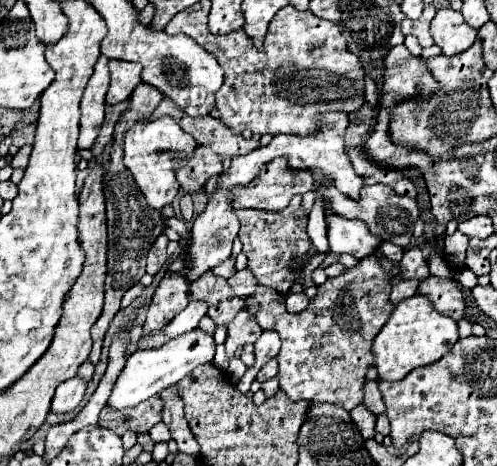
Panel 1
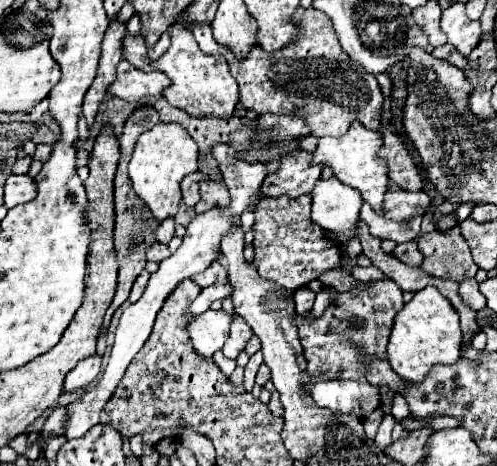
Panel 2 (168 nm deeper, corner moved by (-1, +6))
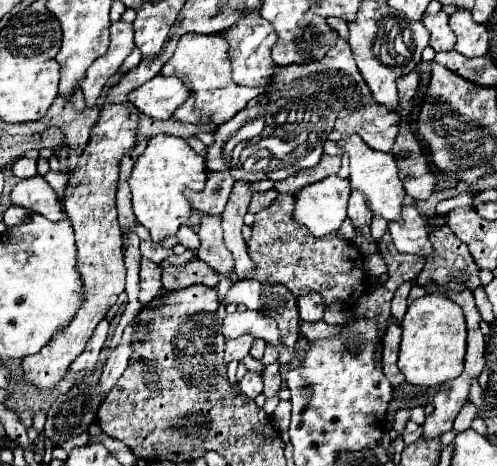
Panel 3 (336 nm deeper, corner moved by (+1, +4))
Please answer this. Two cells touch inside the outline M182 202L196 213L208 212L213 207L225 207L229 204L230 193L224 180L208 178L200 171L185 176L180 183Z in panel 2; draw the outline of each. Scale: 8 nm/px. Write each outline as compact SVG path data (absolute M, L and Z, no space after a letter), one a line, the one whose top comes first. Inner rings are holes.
M200 171L192 172L188 176L185 176L180 183L180 192L182 192L182 202L184 202L190 208L193 208L198 204L200 200L199 182L201 180L208 179L208 176L202 174Z
M208 178L201 180L198 185L200 200L194 206L196 213L208 212L213 207L225 207L229 204L230 193L224 180Z

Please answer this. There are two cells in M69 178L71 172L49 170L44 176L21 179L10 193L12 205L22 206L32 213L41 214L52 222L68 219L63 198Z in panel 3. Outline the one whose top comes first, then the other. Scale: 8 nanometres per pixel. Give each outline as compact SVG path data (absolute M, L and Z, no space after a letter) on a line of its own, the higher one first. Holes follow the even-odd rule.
M49 170L44 176L44 180L51 186L59 198L63 199L64 191L66 190L67 184L69 183L69 178L71 178L71 172L53 172Z
M43 176L21 179L10 194L12 205L22 206L32 213L41 214L52 222L68 219L63 199L59 198Z

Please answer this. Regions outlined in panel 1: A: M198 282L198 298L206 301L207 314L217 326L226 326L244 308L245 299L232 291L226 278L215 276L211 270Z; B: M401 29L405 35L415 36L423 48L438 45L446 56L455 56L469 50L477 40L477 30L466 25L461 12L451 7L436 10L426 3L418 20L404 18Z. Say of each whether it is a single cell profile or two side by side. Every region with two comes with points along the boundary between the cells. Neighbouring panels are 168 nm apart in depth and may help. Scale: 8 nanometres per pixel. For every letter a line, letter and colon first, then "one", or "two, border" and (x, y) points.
A: one
B: two, border (437, 10), (430, 22), (430, 35), (435, 43)

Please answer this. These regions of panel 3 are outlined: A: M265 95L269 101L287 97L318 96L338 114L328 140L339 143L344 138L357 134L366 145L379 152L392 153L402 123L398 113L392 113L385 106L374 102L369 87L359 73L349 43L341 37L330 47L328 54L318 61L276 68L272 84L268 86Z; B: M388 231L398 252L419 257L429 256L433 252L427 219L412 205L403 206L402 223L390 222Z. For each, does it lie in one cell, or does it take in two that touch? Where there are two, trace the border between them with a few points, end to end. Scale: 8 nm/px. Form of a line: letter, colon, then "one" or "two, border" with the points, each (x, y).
A: one
B: one

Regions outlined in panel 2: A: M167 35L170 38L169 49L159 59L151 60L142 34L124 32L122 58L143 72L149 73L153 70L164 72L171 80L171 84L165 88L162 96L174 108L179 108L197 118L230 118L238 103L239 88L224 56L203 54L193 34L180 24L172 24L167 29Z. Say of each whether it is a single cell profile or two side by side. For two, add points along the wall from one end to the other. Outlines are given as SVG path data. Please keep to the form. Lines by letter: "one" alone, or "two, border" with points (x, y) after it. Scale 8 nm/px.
A: one

